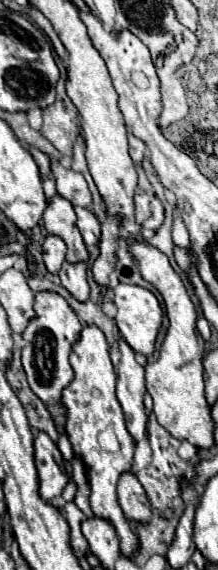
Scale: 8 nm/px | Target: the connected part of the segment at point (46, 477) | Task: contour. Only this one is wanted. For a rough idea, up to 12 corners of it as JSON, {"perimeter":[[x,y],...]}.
{"perimeter":[[47,433],[35,437],[39,493],[45,501],[61,497],[69,483],[57,463],[57,445]]}

